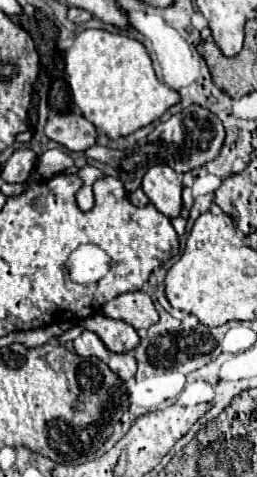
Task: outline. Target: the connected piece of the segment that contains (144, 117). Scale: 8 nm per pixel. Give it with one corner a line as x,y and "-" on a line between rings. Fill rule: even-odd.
103,29
81,31
66,52
65,74
73,103
99,131
111,139
127,137
159,119
169,107
179,103
179,93
155,77
145,45
123,33

